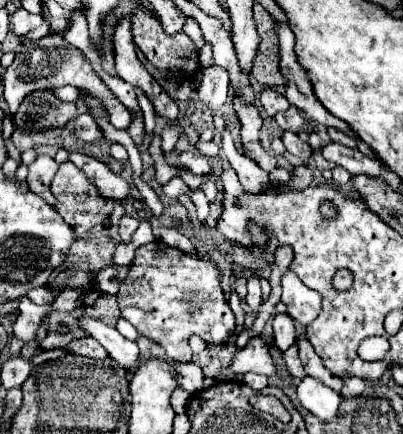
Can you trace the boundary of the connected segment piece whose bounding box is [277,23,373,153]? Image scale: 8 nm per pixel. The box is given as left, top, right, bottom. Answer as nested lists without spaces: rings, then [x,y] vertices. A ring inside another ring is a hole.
[[[277,23],[277,35],[279,35],[279,49],[281,49],[281,73],[285,73],[289,85],[285,87],[285,97],[287,101],[297,107],[299,111],[303,111],[311,121],[323,123],[327,127],[335,127],[339,131],[343,131],[345,135],[353,137],[353,141],[357,143],[357,149],[363,153],[373,153],[371,147],[367,143],[363,143],[355,131],[341,119],[337,119],[335,115],[329,115],[329,111],[321,105],[321,101],[315,97],[313,93],[313,85],[309,75],[305,73],[305,69],[301,67],[301,63],[297,61],[297,53],[295,53],[295,35],[287,25]]]

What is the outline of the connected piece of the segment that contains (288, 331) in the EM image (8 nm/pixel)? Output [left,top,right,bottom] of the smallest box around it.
[273,313,297,351]

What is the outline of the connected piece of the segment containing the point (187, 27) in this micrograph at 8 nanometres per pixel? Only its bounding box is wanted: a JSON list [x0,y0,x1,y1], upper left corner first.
[183,17,203,49]

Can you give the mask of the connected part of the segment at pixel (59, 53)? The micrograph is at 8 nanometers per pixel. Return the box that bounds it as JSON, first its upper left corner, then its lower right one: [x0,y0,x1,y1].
[5,35,131,129]

